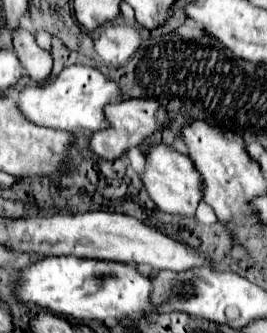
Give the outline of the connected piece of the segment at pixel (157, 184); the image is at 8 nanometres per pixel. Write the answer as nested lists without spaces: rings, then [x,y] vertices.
[[[153,146],[151,152],[147,154],[147,168],[141,174],[143,184],[151,196],[151,200],[169,214],[185,216],[185,218],[195,218],[197,204],[203,200],[203,180],[193,164],[191,158],[185,154],[169,148],[169,146]]]

